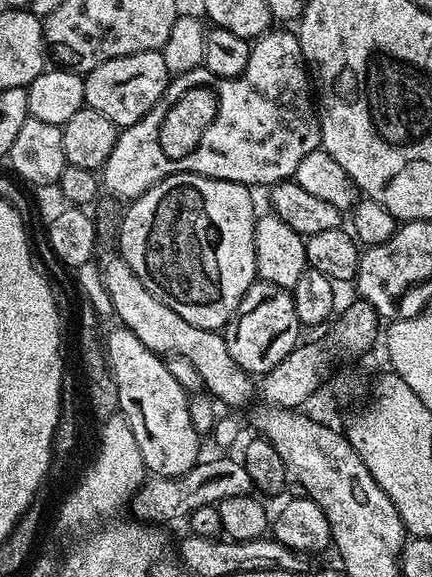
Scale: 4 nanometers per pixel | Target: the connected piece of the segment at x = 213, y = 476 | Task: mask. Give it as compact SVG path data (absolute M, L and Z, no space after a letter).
M215 457L212 461L200 460L180 477L152 476L144 480L139 490L129 502L134 520L140 523L163 523L159 521L179 521L190 518L197 507L218 505L221 499L229 499L232 495L251 493L253 482L249 471L243 466L242 460L231 457Z

